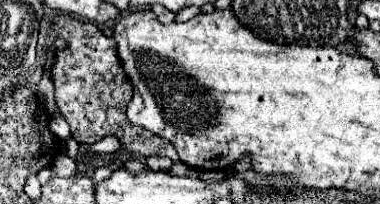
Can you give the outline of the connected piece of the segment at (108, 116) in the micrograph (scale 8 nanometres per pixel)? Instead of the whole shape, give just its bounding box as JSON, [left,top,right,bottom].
[51,16,171,158]

